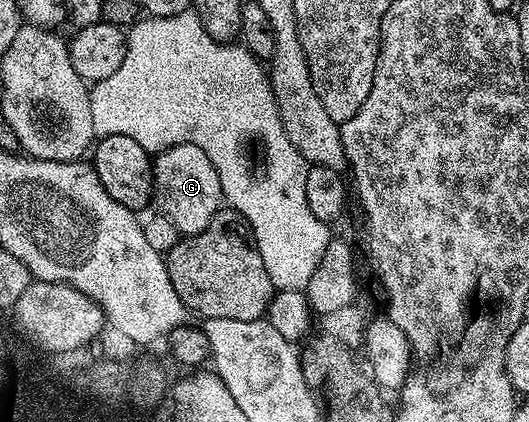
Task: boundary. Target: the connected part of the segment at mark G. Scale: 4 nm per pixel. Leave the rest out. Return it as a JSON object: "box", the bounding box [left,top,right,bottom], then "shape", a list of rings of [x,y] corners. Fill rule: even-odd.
{"box":[152,143,224,236],"shape":[[[179,143],[165,147],[152,159],[152,199],[155,210],[170,217],[181,236],[202,233],[224,203],[222,181],[218,169],[214,169],[214,161],[198,145]]]}

